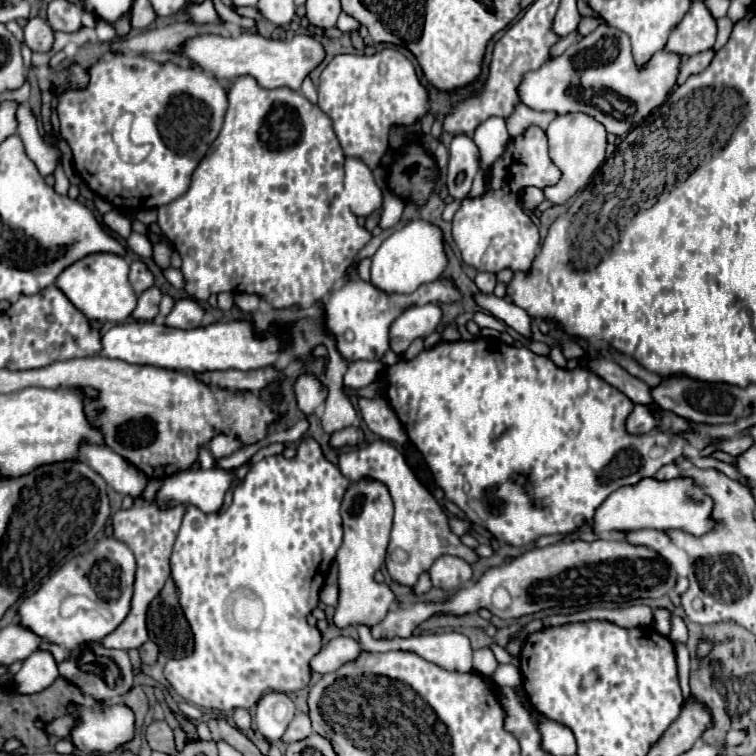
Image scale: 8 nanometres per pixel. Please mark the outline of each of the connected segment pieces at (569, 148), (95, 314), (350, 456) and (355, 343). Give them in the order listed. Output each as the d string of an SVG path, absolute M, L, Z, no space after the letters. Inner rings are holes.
M568 113L558 115L546 129L548 145L550 145L550 159L562 171L562 179L544 189L544 195L554 205L564 205L570 197L574 197L594 175L594 171L602 165L606 157L606 129L584 113Z
M114 253L88 255L70 265L56 279L56 287L70 299L70 303L90 321L126 321L136 307L136 293L128 281L128 261Z
M376 439L374 443L362 447L362 449L352 449L352 451L340 453L338 469L350 481L374 479L374 481L382 481L388 487L390 497L394 501L394 525L392 525L392 535L390 535L390 551L386 557L386 569L396 583L412 587L418 581L420 573L430 569L430 565L446 553L454 553L456 557L462 557L462 559L474 561L474 563L480 559L474 549L466 547L460 541L460 537L456 537L450 531L448 519L446 519L446 513L442 511L442 506L434 498L432 492L418 481L416 475L412 473L412 469L408 467L408 463L404 461L402 453L398 449L394 449L392 443L388 443L384 439ZM394 551L404 551L404 561L394 561L392 559Z
M350 279L344 285L336 287L330 291L330 299L324 301L324 329L334 337L338 353L350 363L358 359L366 361L378 361L388 349L390 349L390 325L392 321L402 315L410 305L426 305L426 303L436 303L436 301L456 301L460 299L456 287L452 281L436 279L430 285L420 285L412 295L398 295L398 293L382 293L374 285L362 281L362 279ZM344 331L352 331L354 337L352 341L346 341L342 335Z

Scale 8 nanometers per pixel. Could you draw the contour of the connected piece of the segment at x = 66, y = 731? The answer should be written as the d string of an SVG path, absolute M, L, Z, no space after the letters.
M64 715L64 717L54 719L52 723L46 723L46 733L66 739L66 737L70 737L70 731L76 727L76 723L78 723L76 715Z

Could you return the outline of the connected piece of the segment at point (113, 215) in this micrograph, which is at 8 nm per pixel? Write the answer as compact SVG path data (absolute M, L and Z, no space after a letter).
M112 209L112 211L108 211L108 213L104 215L104 223L106 223L112 231L116 231L120 237L124 237L124 239L128 239L130 233L132 233L132 219L128 219L126 215L118 213L116 209Z

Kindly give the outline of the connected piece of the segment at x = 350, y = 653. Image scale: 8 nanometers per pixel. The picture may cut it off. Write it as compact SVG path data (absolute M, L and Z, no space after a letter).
M336 637L312 659L310 667L314 673L330 673L354 661L360 653L362 647L358 641L354 641L352 637Z

